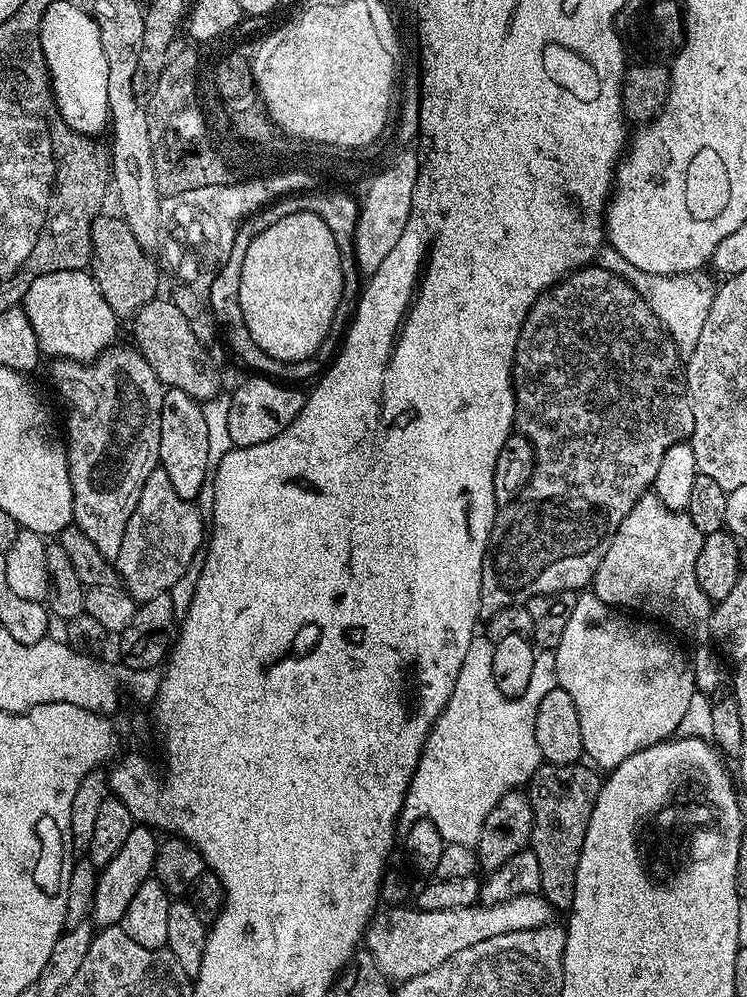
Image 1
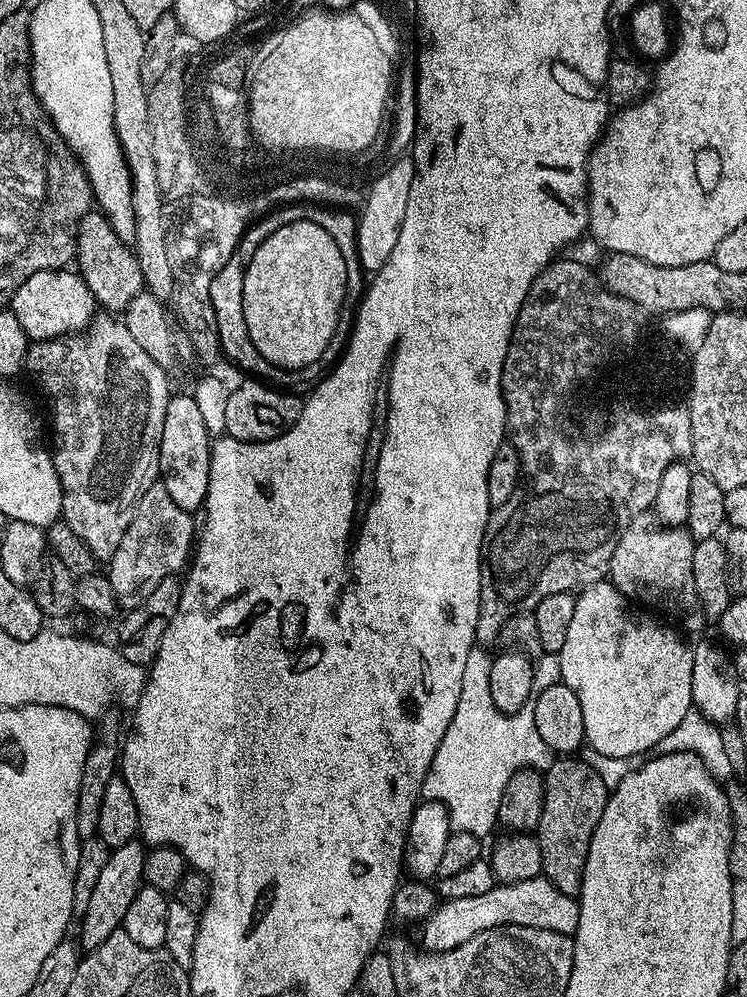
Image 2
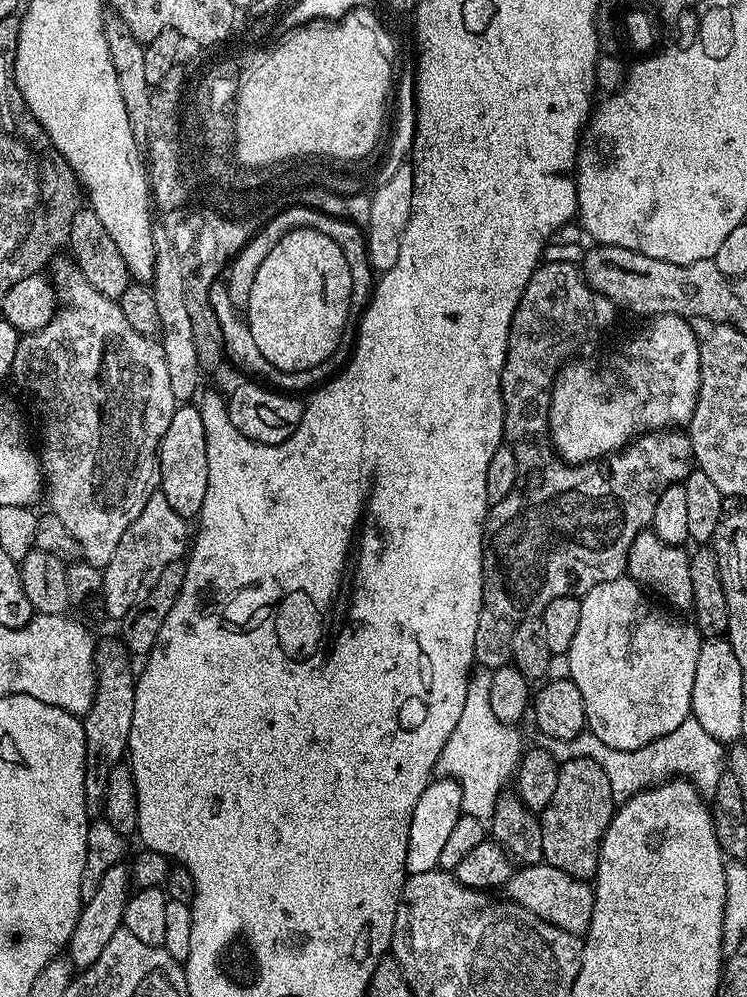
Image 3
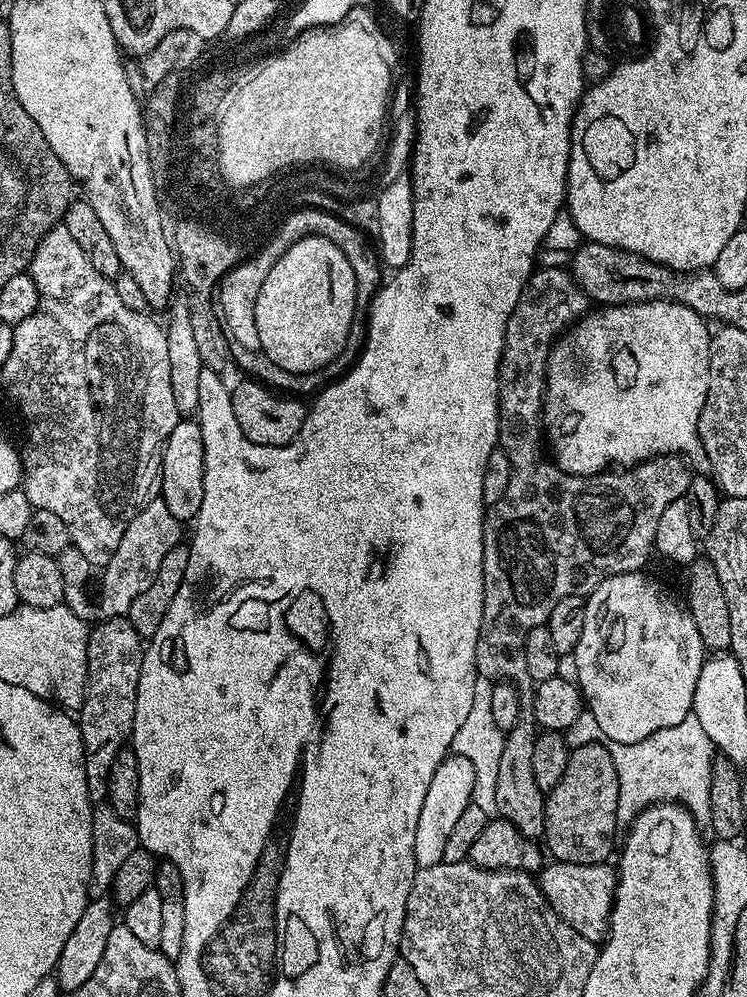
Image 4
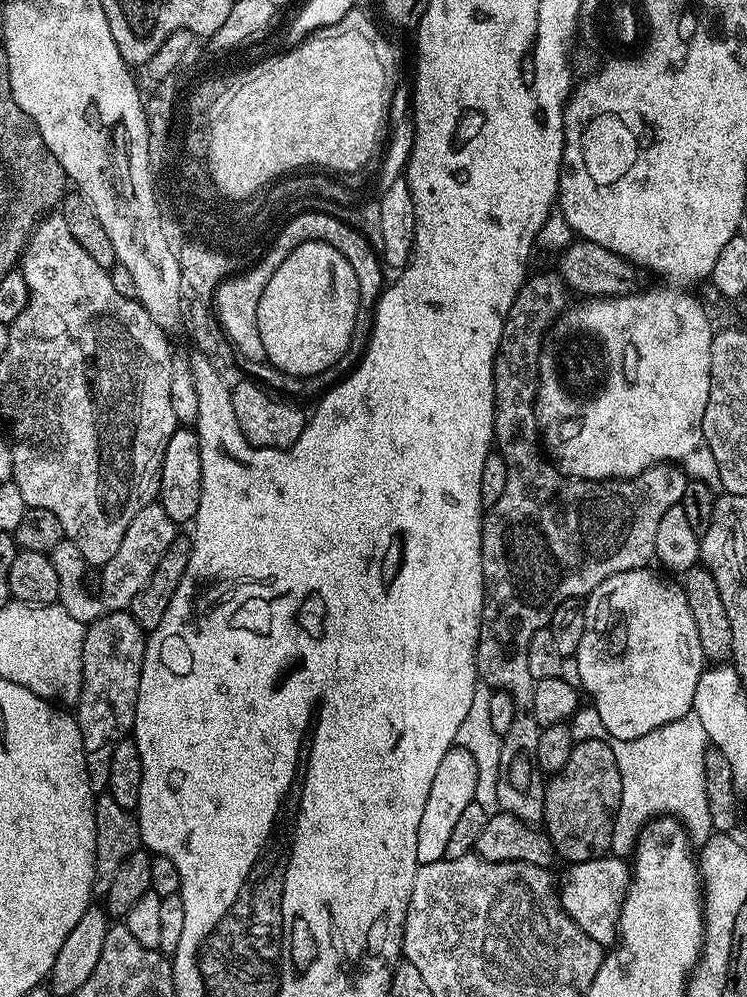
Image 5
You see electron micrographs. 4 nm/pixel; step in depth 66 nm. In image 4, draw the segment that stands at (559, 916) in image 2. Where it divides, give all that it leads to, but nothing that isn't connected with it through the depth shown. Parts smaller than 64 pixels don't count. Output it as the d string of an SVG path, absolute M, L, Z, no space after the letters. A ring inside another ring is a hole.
M548 862L538 872L540 894L554 910L554 914L558 914L570 927L578 930L582 938L593 942L599 941L599 936L601 939L602 922L607 921L612 911L612 898L616 893L618 872L610 865L608 862L603 864Z

